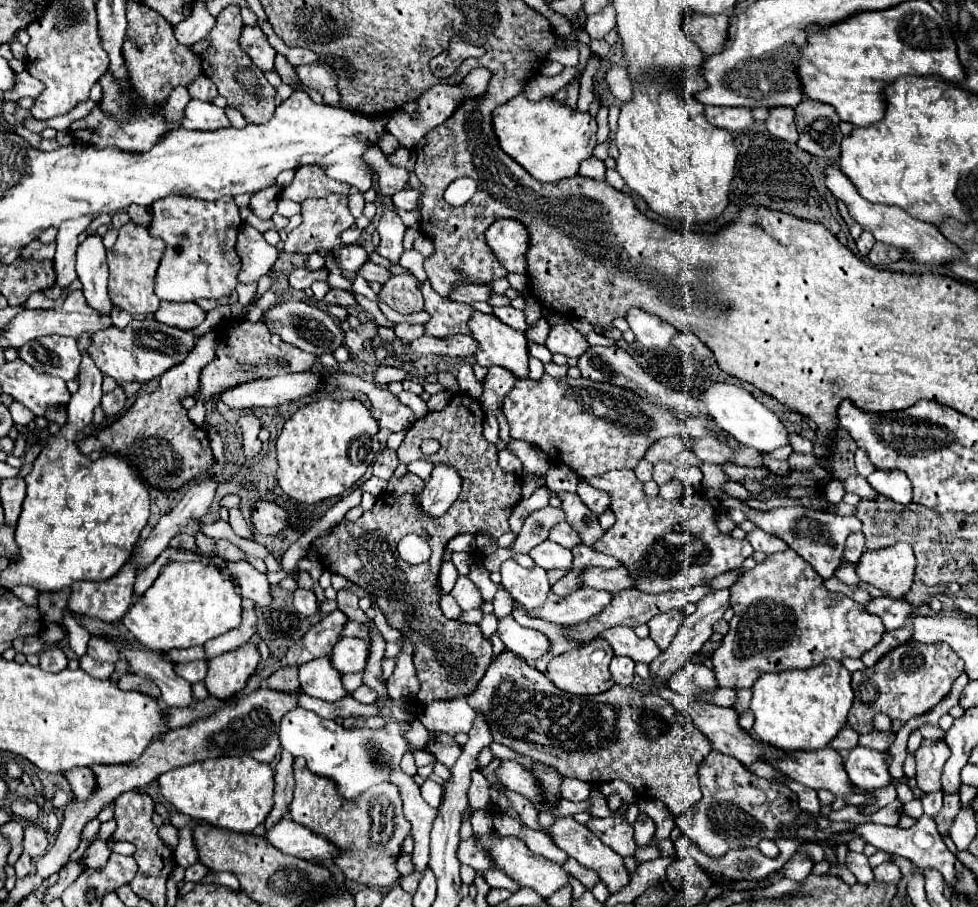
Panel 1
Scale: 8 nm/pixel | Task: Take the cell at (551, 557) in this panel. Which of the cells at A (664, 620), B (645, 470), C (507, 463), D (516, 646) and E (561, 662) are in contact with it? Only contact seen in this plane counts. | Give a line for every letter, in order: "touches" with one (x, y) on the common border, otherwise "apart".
A: apart
B: apart
C: apart
D: apart
E: apart

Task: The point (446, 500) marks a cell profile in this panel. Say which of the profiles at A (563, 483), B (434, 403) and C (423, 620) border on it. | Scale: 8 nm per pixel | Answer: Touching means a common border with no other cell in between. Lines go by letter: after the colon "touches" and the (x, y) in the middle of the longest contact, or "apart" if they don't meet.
A: apart
B: apart
C: touches (453, 502)

